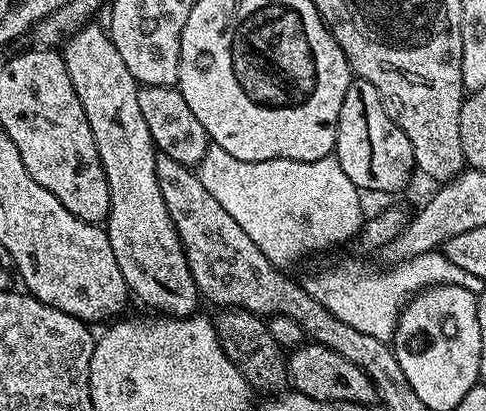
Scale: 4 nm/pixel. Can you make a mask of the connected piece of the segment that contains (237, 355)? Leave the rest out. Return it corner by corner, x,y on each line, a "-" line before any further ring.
222,309
219,314
214,321
214,326
220,339
220,347
224,347
224,353
228,355
228,359
232,359
240,375
244,375
251,390
263,389
263,394
277,394
283,388
281,385
285,386
288,381
286,371
288,357
278,346
276,339
272,339
266,321
257,317
255,313
249,313
243,309

